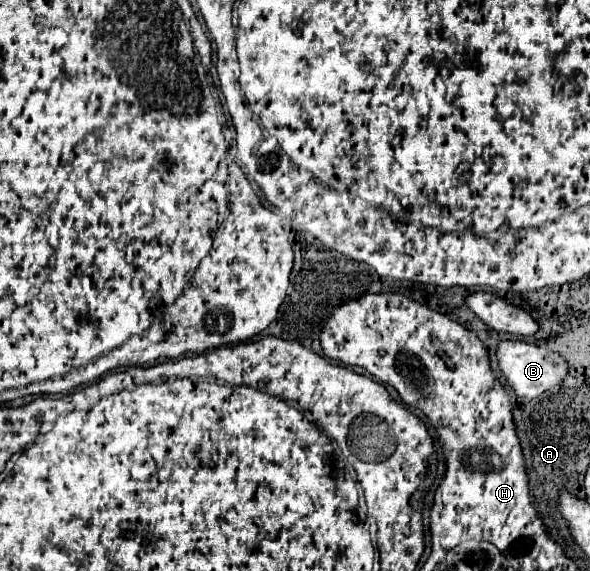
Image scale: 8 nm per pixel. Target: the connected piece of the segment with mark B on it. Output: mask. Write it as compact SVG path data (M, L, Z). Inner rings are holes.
M501 341L497 347L497 359L499 359L501 373L507 377L517 397L525 397L525 399L539 397L541 393L559 385L567 375L567 361L563 359L563 355L523 341Z

